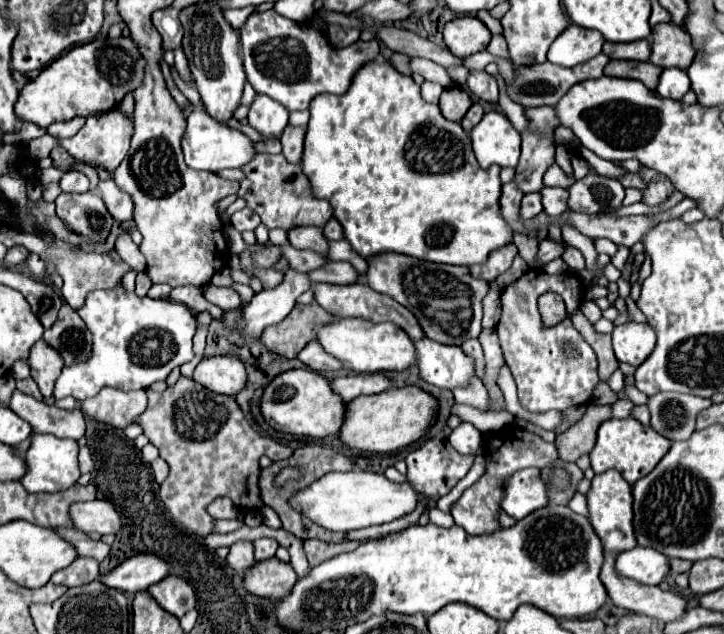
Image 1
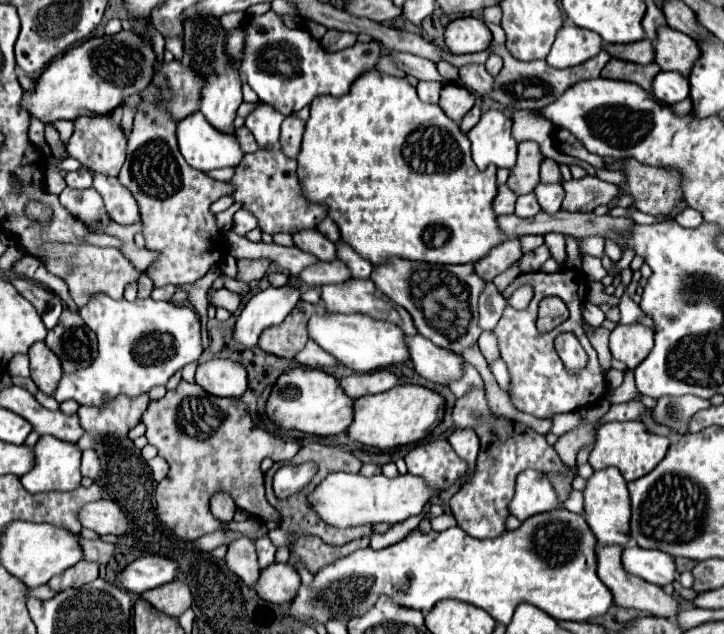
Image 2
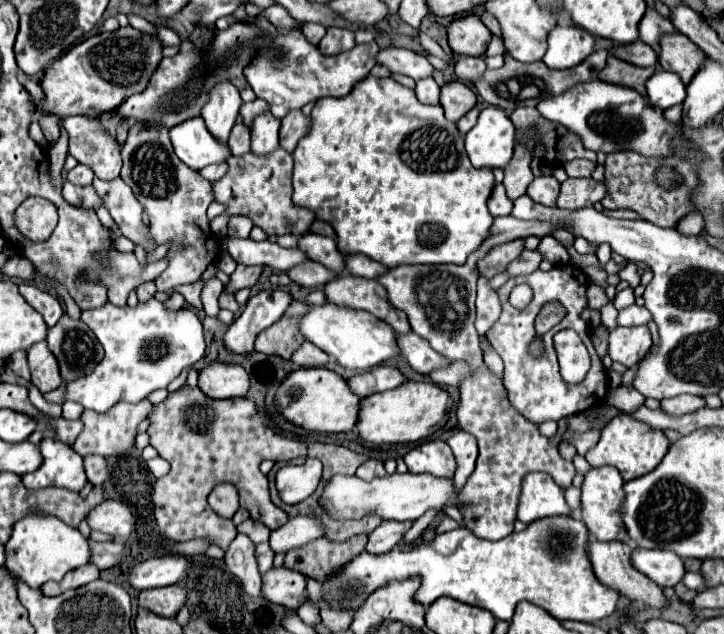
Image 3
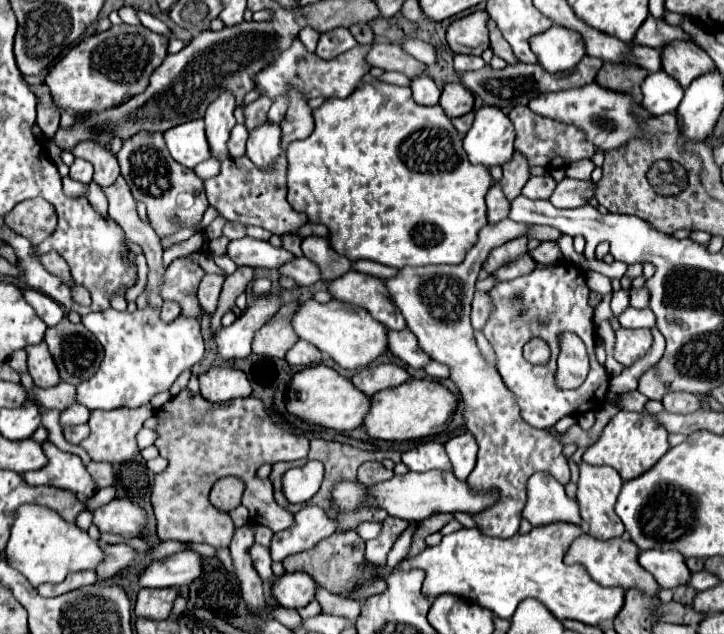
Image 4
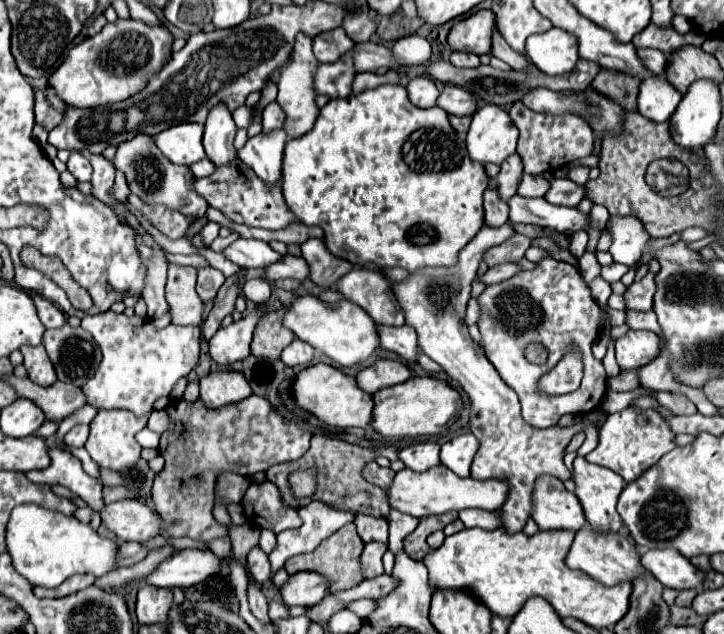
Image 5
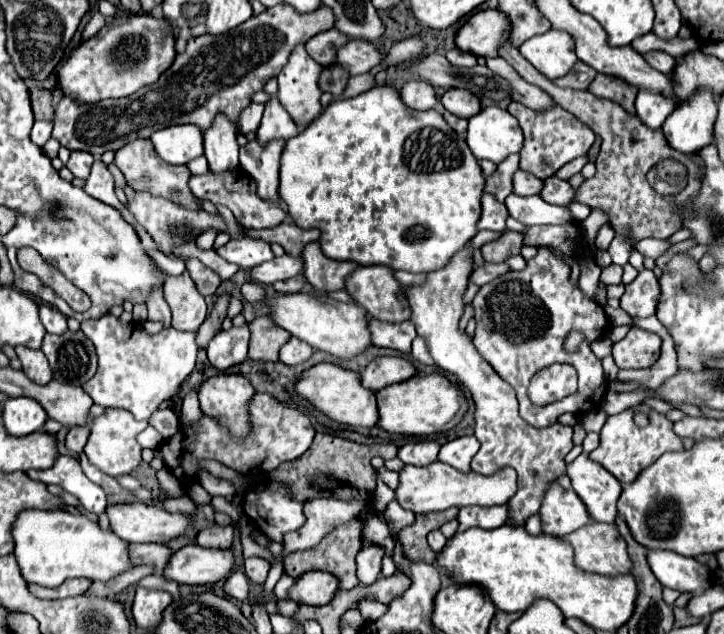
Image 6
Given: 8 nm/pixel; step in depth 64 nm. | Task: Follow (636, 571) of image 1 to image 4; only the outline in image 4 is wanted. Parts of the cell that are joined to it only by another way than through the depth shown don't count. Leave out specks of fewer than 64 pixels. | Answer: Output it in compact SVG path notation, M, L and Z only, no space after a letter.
M644 550L638 554L638 564L646 568L660 588L676 588L688 584L690 570L684 564L684 556L672 550Z

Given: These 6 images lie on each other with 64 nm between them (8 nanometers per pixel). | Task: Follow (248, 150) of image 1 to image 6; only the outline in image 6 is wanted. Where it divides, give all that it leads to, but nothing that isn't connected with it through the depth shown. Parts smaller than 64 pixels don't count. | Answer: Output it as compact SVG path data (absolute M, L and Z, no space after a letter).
M194 124L168 126L150 136L156 152L168 164L188 164L202 156L202 132Z

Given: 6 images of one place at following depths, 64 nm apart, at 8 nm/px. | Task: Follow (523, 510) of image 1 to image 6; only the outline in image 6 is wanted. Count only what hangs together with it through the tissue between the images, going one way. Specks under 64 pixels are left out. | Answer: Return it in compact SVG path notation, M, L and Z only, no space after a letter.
M552 482L544 494L538 510L542 532L550 536L566 536L590 522L586 506L574 490L564 490L558 482Z

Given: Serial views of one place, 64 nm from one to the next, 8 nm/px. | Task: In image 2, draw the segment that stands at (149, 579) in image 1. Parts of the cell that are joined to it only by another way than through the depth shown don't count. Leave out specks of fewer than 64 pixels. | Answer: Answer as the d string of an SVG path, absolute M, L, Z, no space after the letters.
M140 556L134 562L130 562L118 576L116 580L120 586L128 592L142 594L150 588L162 586L166 582L172 582L176 578L176 562L164 556Z

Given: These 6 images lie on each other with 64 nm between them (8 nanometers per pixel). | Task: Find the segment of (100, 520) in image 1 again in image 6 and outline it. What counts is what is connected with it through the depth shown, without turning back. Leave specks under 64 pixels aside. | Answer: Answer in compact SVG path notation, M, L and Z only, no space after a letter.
M130 502L130 504L112 504L106 508L106 514L110 518L110 528L116 536L120 536L124 542L168 542L176 536L188 536L196 540L196 532L192 530L188 518L184 514L170 514L158 506L146 506L142 502Z

